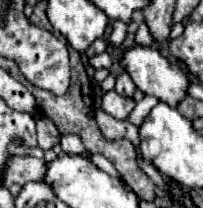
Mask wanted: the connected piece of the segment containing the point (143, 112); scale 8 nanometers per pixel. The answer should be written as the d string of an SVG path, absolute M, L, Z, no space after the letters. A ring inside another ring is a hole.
M145 95L142 100L136 103L135 108L130 113L127 120L139 127L157 103L159 103L159 100L157 100L154 96Z

